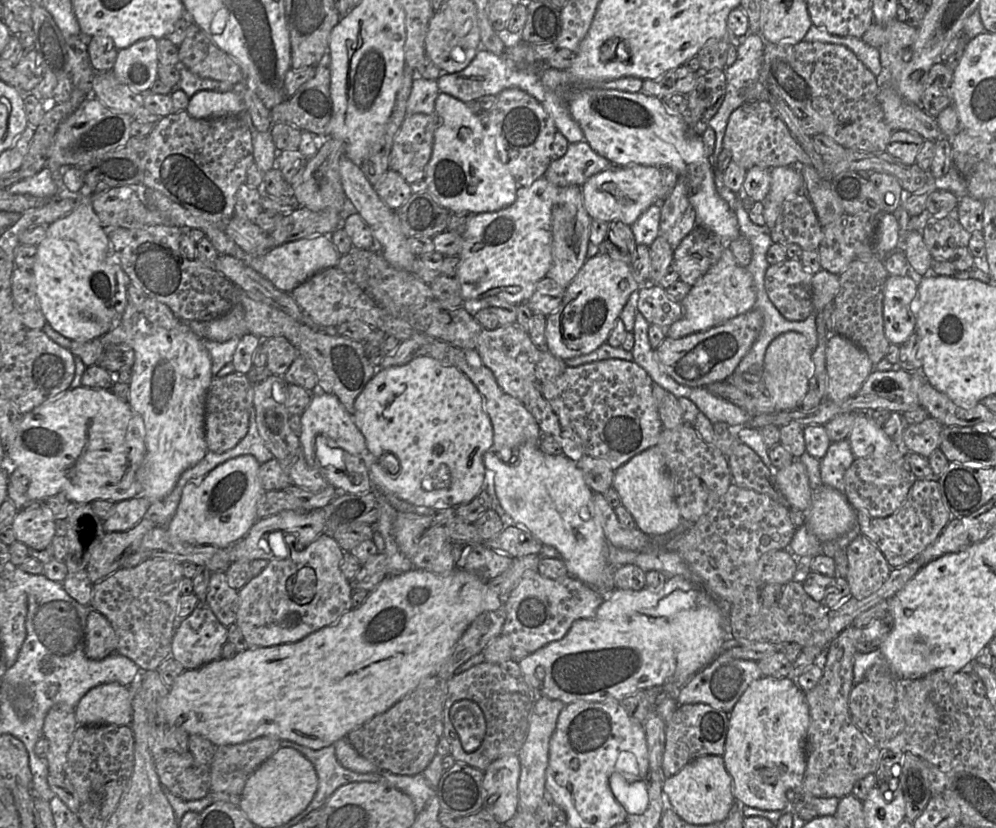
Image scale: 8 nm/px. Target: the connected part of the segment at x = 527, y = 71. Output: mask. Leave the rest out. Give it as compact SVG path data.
M480 49L466 68L457 73L442 73L437 84L441 93L449 94L464 103L487 95L497 96L508 88L518 88L534 97L544 107L554 120L557 131L565 136L569 143L585 141L581 127L568 109L568 95L577 88L570 88L570 76L566 70L547 66L517 66L507 61L504 56Z

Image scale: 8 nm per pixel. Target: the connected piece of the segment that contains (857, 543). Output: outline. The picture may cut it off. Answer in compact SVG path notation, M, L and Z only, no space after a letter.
M858 535L846 548L848 573L846 580L851 596L863 599L881 588L892 568L881 550L865 535Z

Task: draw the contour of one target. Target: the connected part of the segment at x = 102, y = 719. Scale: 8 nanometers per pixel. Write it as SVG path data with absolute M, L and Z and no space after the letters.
M118 683L90 689L74 708L79 725L130 726L132 690Z

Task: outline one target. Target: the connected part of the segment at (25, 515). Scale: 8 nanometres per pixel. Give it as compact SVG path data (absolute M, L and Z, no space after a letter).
M31 504L18 511L11 527L17 541L35 550L50 546L57 535L55 521L44 513L39 504Z

